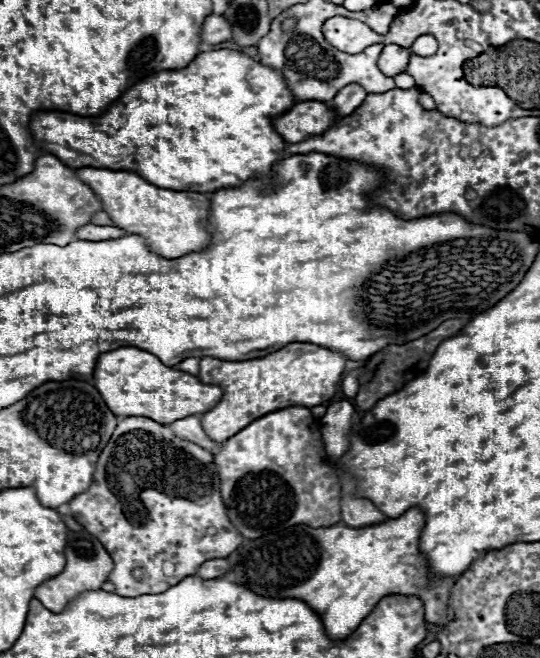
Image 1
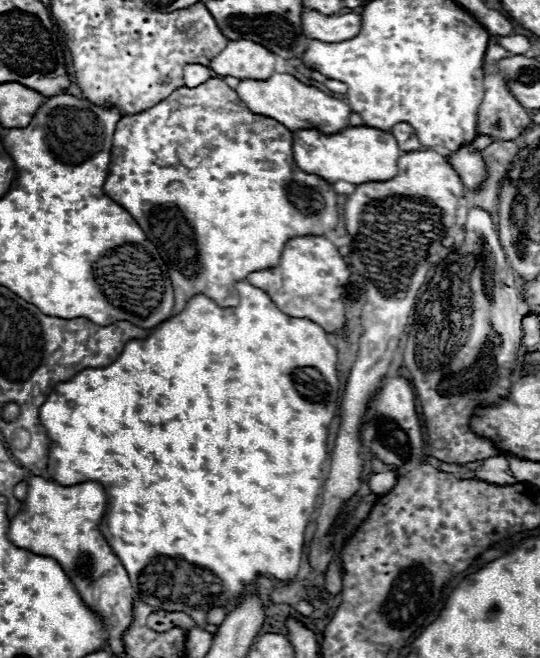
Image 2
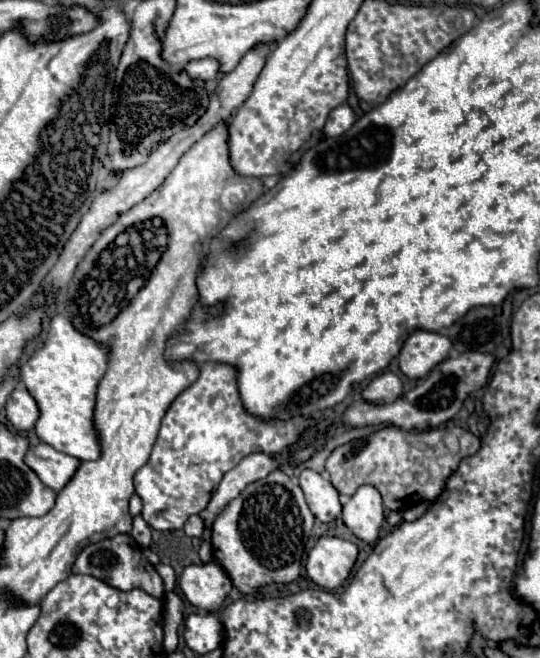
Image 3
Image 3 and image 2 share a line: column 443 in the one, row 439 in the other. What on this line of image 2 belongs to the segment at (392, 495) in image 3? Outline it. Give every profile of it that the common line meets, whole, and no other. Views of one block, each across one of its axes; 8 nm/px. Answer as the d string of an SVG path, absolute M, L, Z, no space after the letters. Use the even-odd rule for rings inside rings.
M472 208L464 220L466 238L460 248L448 254L434 270L426 292L418 298L412 314L412 326L404 350L404 368L410 372L414 394L420 402L422 416L426 422L430 442L442 438L444 448L430 448L430 454L442 462L468 464L482 462L500 452L492 440L478 436L470 430L470 416L478 406L500 404L502 398L510 396L510 376L518 364L518 348L522 344L522 316L518 314L518 284L514 270L506 264L504 250L492 230L492 218L488 212Z

